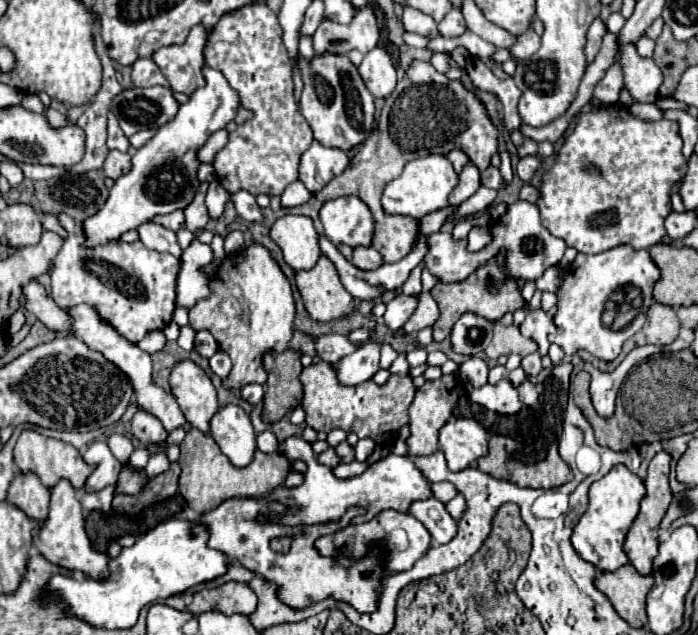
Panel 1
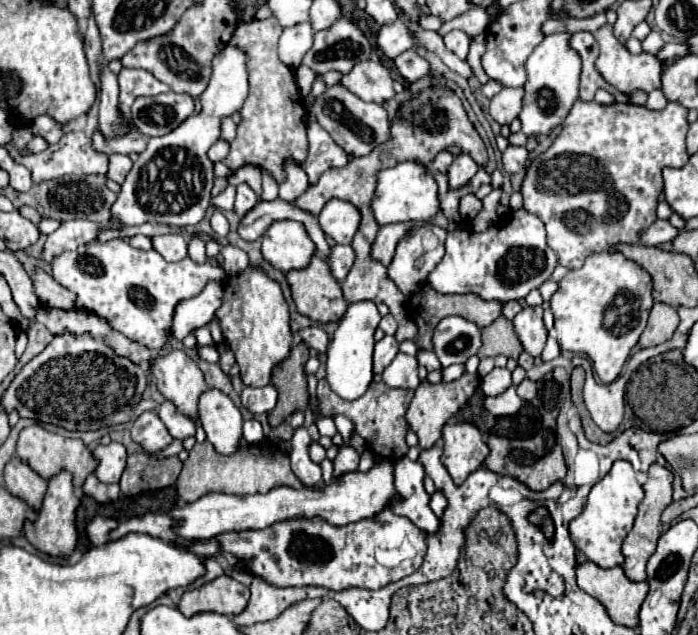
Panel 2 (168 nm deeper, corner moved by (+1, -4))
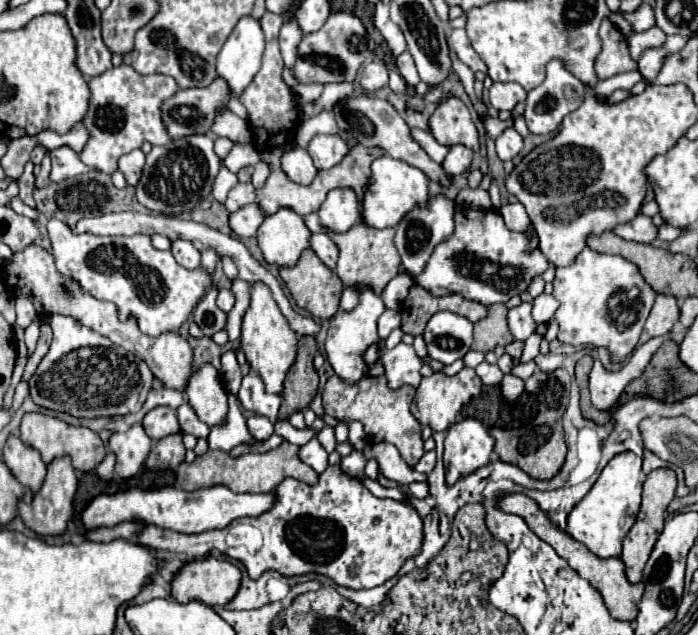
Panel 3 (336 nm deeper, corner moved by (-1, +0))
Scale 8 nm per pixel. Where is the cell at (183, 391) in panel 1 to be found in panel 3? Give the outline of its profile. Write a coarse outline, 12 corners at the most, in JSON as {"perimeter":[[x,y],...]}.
{"perimeter":[[39,245],[13,253],[1,279],[43,317],[69,315],[135,353],[165,387],[185,387],[193,349],[151,337],[135,317],[61,275]]}

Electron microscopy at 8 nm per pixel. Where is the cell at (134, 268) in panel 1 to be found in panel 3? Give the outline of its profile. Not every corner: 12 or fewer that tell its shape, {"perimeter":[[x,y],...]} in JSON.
{"perimeter":[[47,221],[59,273],[177,331],[213,281],[149,235],[101,237]]}

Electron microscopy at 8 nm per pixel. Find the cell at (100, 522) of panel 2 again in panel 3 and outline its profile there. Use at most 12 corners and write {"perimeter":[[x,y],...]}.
{"perimeter":[[225,485],[125,489],[83,511],[87,529],[123,521],[177,533],[257,517],[273,493]]}

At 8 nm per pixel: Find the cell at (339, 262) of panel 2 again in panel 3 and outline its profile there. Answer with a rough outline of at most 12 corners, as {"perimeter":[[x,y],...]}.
{"perimeter":[[313,233],[309,239],[317,257],[335,271],[337,245],[327,233]]}

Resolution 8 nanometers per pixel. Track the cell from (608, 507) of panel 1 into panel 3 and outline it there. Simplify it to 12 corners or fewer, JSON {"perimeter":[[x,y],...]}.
{"perimeter":[[615,455],[567,517],[597,557],[619,557],[641,505],[641,457]]}

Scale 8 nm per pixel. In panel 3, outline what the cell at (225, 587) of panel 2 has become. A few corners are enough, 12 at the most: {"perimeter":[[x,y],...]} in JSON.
{"perimeter":[[207,555],[185,563],[171,581],[179,603],[225,605],[241,571]]}

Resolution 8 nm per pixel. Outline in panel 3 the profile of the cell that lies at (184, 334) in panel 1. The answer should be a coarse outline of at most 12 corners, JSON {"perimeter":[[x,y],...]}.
{"perimeter":[[233,351],[221,357],[221,375],[227,391],[237,395],[241,367]]}

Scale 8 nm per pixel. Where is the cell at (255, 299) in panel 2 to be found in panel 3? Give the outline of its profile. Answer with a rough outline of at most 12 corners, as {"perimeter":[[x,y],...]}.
{"perimeter":[[251,285],[241,349],[265,391],[281,393],[297,357],[269,287]]}

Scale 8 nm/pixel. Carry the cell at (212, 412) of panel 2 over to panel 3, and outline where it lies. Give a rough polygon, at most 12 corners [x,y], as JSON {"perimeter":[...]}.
{"perimeter":[[205,363],[191,373],[183,395],[207,425],[227,415],[227,389]]}

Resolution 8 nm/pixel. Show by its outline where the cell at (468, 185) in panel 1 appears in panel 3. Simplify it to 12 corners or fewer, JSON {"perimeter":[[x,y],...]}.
{"perimeter":[[451,145],[443,161],[449,175],[465,173],[473,151],[465,145]]}

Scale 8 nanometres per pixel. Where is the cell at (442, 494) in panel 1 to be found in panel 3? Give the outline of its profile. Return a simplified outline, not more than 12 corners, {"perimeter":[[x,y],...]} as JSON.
{"perimeter":[[389,443],[367,445],[365,459],[379,463],[379,471],[401,485],[427,481],[409,469]]}

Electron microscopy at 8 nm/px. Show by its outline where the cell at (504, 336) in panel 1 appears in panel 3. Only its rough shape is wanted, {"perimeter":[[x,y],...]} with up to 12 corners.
{"perimeter":[[489,305],[473,323],[475,351],[507,345],[507,307]]}

